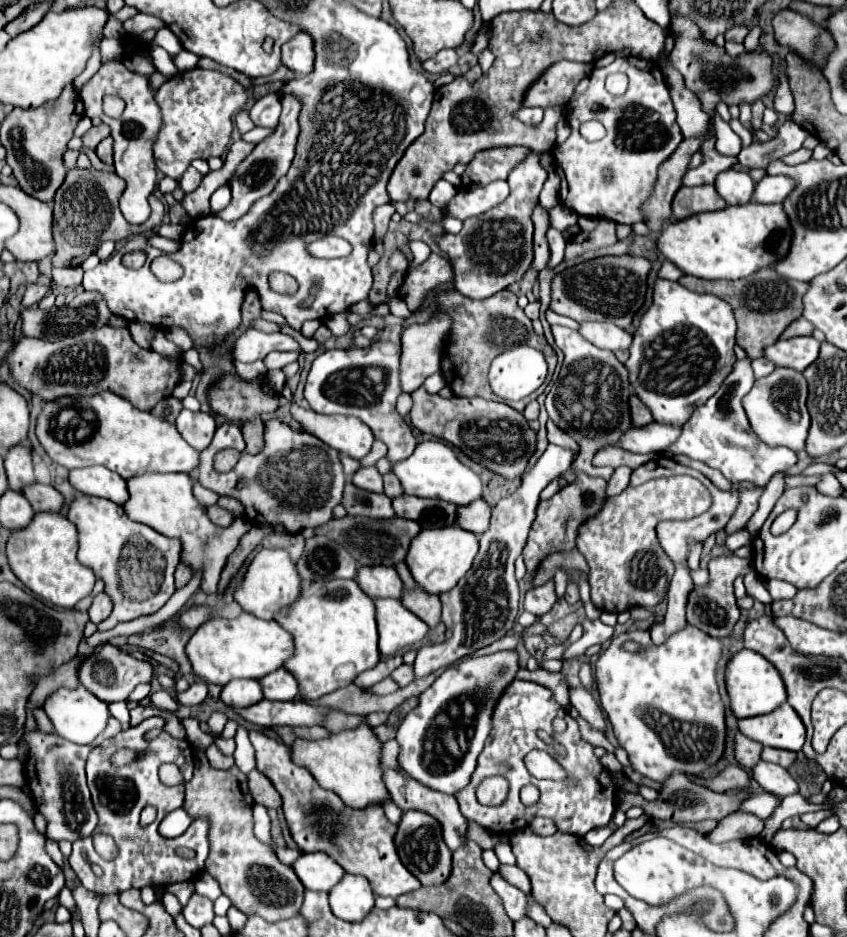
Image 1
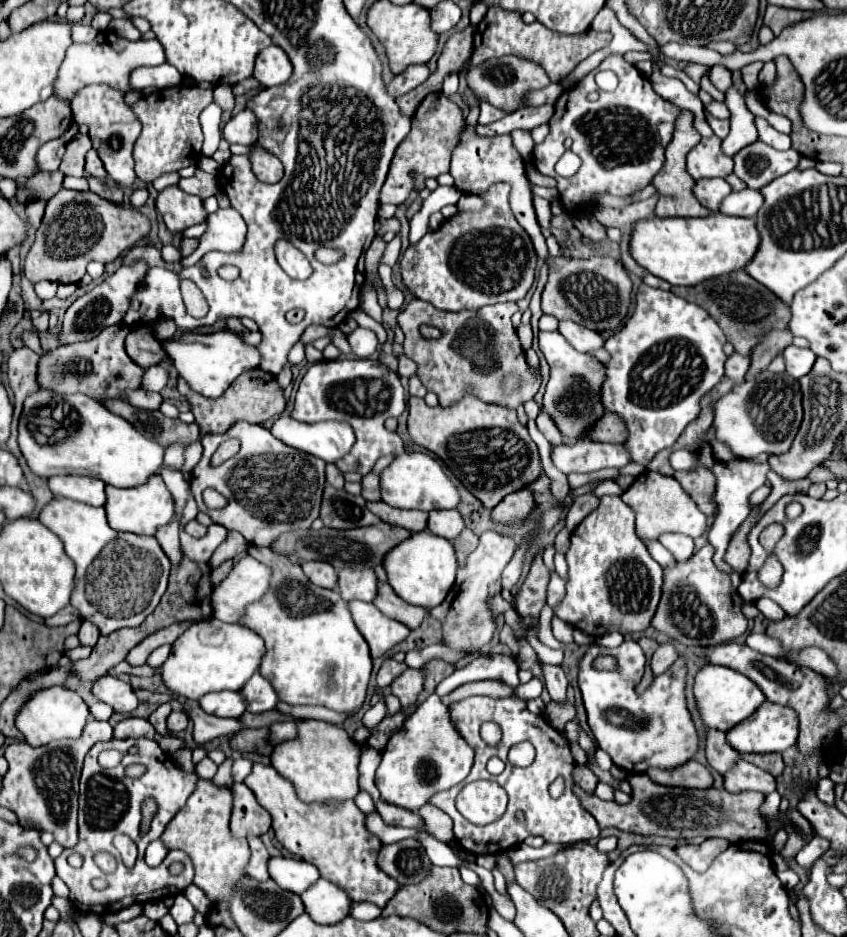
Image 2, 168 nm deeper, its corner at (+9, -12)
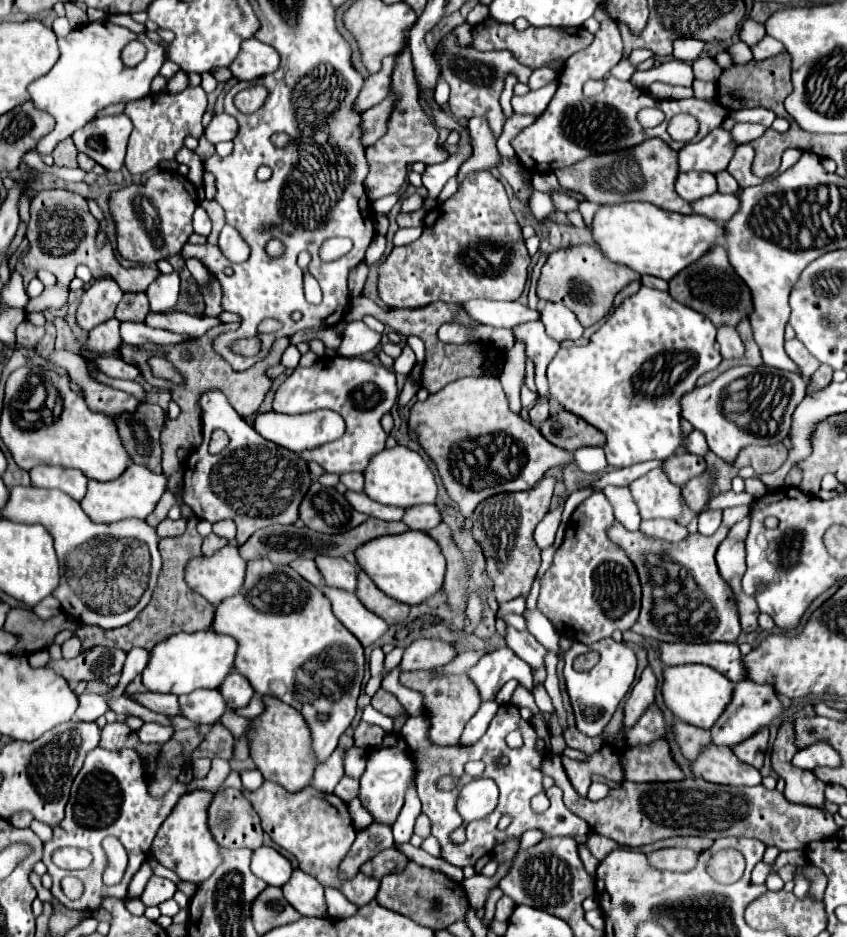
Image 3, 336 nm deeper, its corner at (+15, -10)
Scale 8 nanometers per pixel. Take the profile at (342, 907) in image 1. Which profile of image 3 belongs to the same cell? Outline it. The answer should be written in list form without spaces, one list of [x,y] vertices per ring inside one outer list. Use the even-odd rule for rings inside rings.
[[[296,868],[290,880],[282,886],[282,894],[302,916],[322,916],[328,910],[322,884],[300,868]]]

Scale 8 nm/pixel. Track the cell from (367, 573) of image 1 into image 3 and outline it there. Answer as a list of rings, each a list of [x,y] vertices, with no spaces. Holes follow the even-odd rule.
[[[322,554],[316,556],[314,562],[326,586],[342,588],[348,592],[356,590],[356,566],[352,562],[348,562],[346,558],[332,558],[332,556],[322,556]]]

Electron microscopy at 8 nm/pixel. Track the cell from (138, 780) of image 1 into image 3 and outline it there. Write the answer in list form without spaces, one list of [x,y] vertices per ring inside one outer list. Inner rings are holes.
[[[94,748],[92,752],[88,752],[86,762],[82,772],[74,778],[72,784],[72,792],[70,792],[70,800],[66,806],[66,816],[64,820],[52,828],[52,840],[44,842],[44,854],[42,854],[42,862],[48,866],[48,874],[54,880],[52,886],[52,896],[58,898],[66,908],[70,910],[88,910],[94,912],[100,908],[100,902],[104,896],[116,896],[116,898],[124,898],[124,892],[132,880],[132,876],[136,874],[136,868],[140,868],[140,852],[148,852],[150,844],[156,836],[158,826],[166,820],[166,816],[172,812],[174,804],[178,802],[178,798],[184,794],[184,784],[176,782],[170,792],[158,800],[148,796],[148,782],[146,782],[146,772],[142,766],[140,756],[136,756],[136,752],[132,750],[120,750],[120,752],[108,752],[104,748]],[[104,836],[116,836],[122,846],[128,852],[128,868],[124,878],[120,880],[120,884],[108,888],[102,882],[102,872],[106,866],[106,856],[104,850],[100,846]],[[62,846],[76,846],[76,848],[86,848],[92,852],[94,860],[88,868],[84,870],[62,870],[56,864],[52,864],[52,852],[56,848]],[[68,874],[74,874],[76,878],[80,878],[84,882],[84,894],[78,900],[70,900],[66,898],[66,894],[60,888],[60,880]]]

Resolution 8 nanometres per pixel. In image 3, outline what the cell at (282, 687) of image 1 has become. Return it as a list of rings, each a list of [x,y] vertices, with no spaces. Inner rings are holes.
[[[230,672],[218,686],[218,692],[222,694],[228,708],[244,708],[254,696],[252,686],[238,672]]]

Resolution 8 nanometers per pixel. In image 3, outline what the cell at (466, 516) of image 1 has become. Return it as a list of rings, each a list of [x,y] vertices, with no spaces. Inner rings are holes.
[[[418,504],[412,508],[406,508],[402,522],[406,522],[412,530],[430,530],[442,522],[440,512],[434,504]]]

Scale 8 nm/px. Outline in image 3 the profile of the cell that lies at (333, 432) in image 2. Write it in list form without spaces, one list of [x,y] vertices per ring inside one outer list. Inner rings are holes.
[[[314,410],[314,412],[306,412],[306,414],[278,414],[278,412],[260,412],[256,418],[254,418],[254,430],[274,442],[274,444],[280,444],[282,448],[288,448],[296,454],[300,454],[302,450],[308,450],[308,448],[316,448],[320,444],[326,444],[326,442],[332,442],[332,440],[338,440],[342,434],[344,434],[344,420],[340,414],[332,412],[332,410]]]

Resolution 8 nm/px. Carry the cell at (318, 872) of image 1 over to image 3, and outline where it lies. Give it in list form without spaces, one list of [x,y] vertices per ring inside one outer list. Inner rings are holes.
[[[260,846],[252,854],[252,872],[270,886],[282,886],[292,876],[292,864],[274,848]]]

